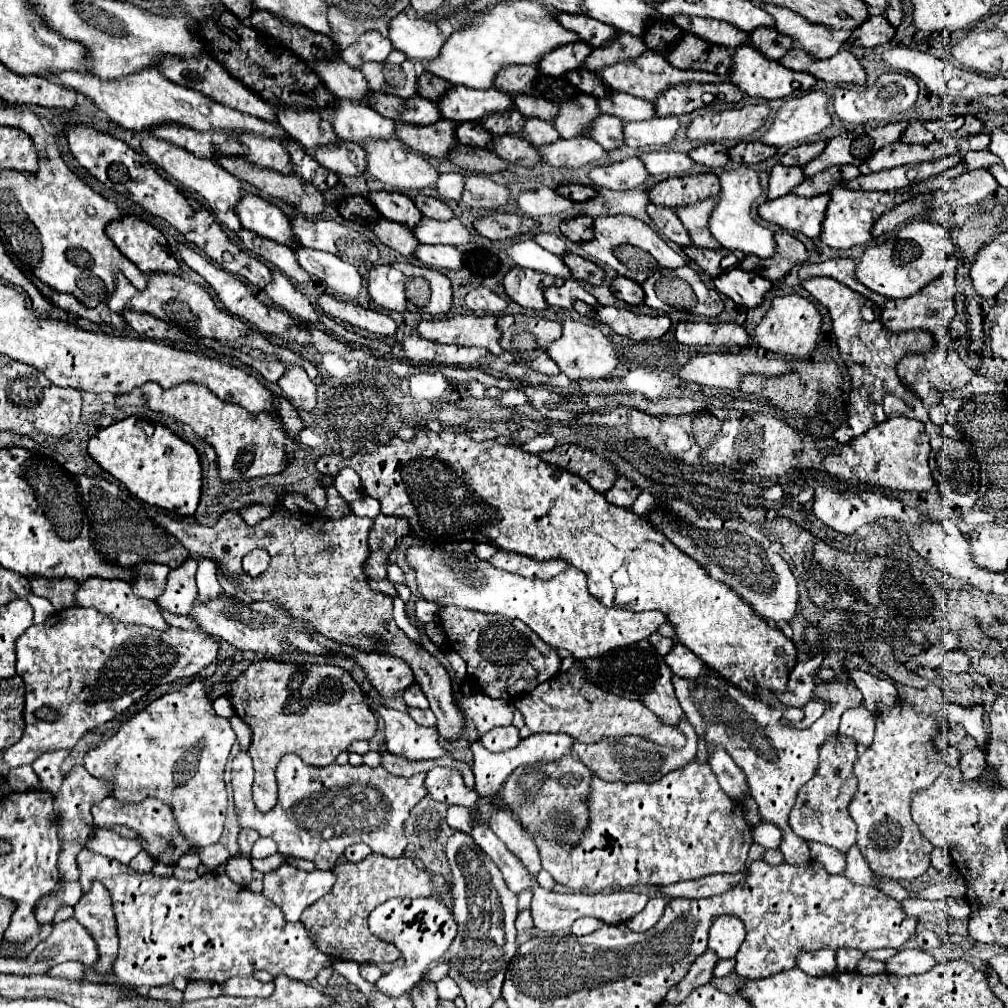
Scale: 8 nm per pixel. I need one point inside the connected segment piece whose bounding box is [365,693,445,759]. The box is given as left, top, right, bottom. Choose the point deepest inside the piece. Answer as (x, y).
(404, 737)

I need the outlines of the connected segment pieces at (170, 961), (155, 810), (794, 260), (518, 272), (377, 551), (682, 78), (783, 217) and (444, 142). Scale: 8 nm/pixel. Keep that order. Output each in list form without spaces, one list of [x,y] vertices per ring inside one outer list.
[[[83,849],[79,853],[77,863],[81,871],[81,887],[91,887],[93,881],[101,881],[111,893],[119,933],[119,955],[113,971],[123,985],[135,989],[171,985],[177,975],[183,975],[189,981],[203,979],[213,983],[225,983],[235,975],[245,977],[257,971],[267,971],[273,977],[287,975],[301,983],[309,983],[317,977],[321,969],[331,967],[335,961],[331,955],[315,947],[313,933],[301,921],[285,921],[283,911],[271,899],[261,893],[253,893],[249,887],[239,887],[237,883],[231,883],[227,875],[207,873],[191,883],[185,883],[175,877],[159,877],[153,873],[131,871],[129,865],[123,865],[89,849]]]
[[[107,797],[107,799],[99,801],[99,803],[95,803],[91,807],[91,813],[93,813],[95,827],[109,829],[109,827],[115,827],[115,825],[123,825],[123,827],[133,829],[141,839],[143,851],[147,855],[151,855],[151,859],[155,859],[157,863],[175,865],[183,855],[195,851],[193,847],[189,847],[187,839],[179,831],[171,805],[167,805],[167,803],[159,801],[159,799],[145,799],[141,803],[121,803],[117,799],[113,799],[113,797]]]
[[[775,233],[775,253],[771,259],[761,259],[755,255],[747,255],[739,267],[743,271],[755,271],[757,275],[763,275],[769,281],[781,279],[783,275],[787,275],[795,265],[803,263],[807,259],[807,251],[805,245],[791,237],[789,233]]]
[[[515,265],[505,275],[503,285],[505,285],[505,293],[521,307],[543,311],[543,309],[547,309],[543,291],[549,285],[555,285],[555,281],[557,279],[553,275],[545,275],[545,273],[539,273],[533,269],[523,269],[523,267]]]
[[[377,515],[373,521],[373,527],[369,531],[371,555],[363,565],[363,573],[369,579],[385,579],[387,577],[389,551],[394,549],[399,537],[405,537],[409,533],[411,533],[411,527],[405,519]]]
[[[643,51],[643,55],[639,55],[637,59],[631,61],[619,61],[611,67],[603,67],[601,71],[597,71],[603,79],[603,83],[615,91],[623,91],[647,101],[655,101],[659,93],[663,93],[667,87],[677,85],[677,83],[687,83],[687,81],[699,81],[699,83],[717,83],[723,81],[723,77],[715,75],[715,73],[707,73],[707,71],[693,71],[693,69],[677,69],[671,67],[671,63],[667,63],[667,59],[655,51]]]
[[[793,193],[783,195],[775,201],[765,201],[757,207],[761,219],[779,225],[781,229],[797,231],[807,237],[817,237],[821,233],[821,221],[829,203],[829,195],[819,197],[797,197]]]
[[[439,119],[437,123],[423,127],[395,121],[395,135],[399,135],[397,139],[409,149],[429,157],[447,157],[447,151],[457,145],[455,123],[451,123],[449,119]]]

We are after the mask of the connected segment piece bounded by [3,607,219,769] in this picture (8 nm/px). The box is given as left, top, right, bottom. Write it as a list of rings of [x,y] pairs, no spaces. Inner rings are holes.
[[[69,607],[57,611],[41,625],[33,625],[25,631],[23,637],[17,639],[17,675],[25,683],[25,733],[23,737],[3,753],[3,763],[7,769],[15,769],[21,765],[31,765],[39,755],[55,749],[73,749],[75,743],[83,737],[83,733],[95,729],[111,721],[115,715],[129,709],[151,689],[173,683],[179,679],[195,677],[207,665],[217,659],[219,653],[219,637],[209,635],[201,629],[179,629],[169,627],[167,631],[159,631],[147,625],[133,625],[113,621],[95,607]],[[41,707],[51,707],[57,713],[57,719],[37,719],[35,711]]]

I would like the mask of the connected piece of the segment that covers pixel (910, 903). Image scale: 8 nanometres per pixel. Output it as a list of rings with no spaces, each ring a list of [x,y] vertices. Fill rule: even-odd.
[[[907,899],[903,901],[903,909],[909,911],[909,915],[915,915],[915,917],[921,917],[925,913],[925,905],[921,899]]]

